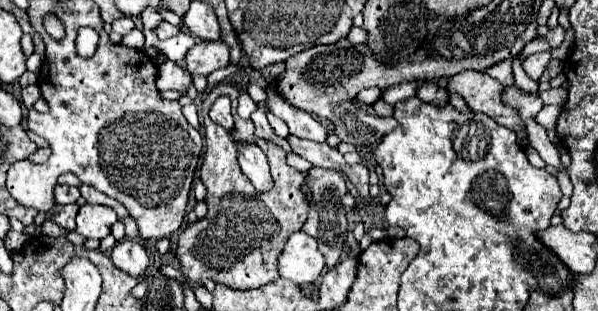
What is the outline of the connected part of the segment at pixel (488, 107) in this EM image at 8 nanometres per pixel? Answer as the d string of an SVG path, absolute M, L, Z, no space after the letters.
M461 72L453 78L447 78L445 88L449 94L459 94L473 112L483 112L491 116L497 124L511 128L517 136L525 134L525 126L517 114L517 110L509 108L501 100L503 84L493 80L487 72Z

